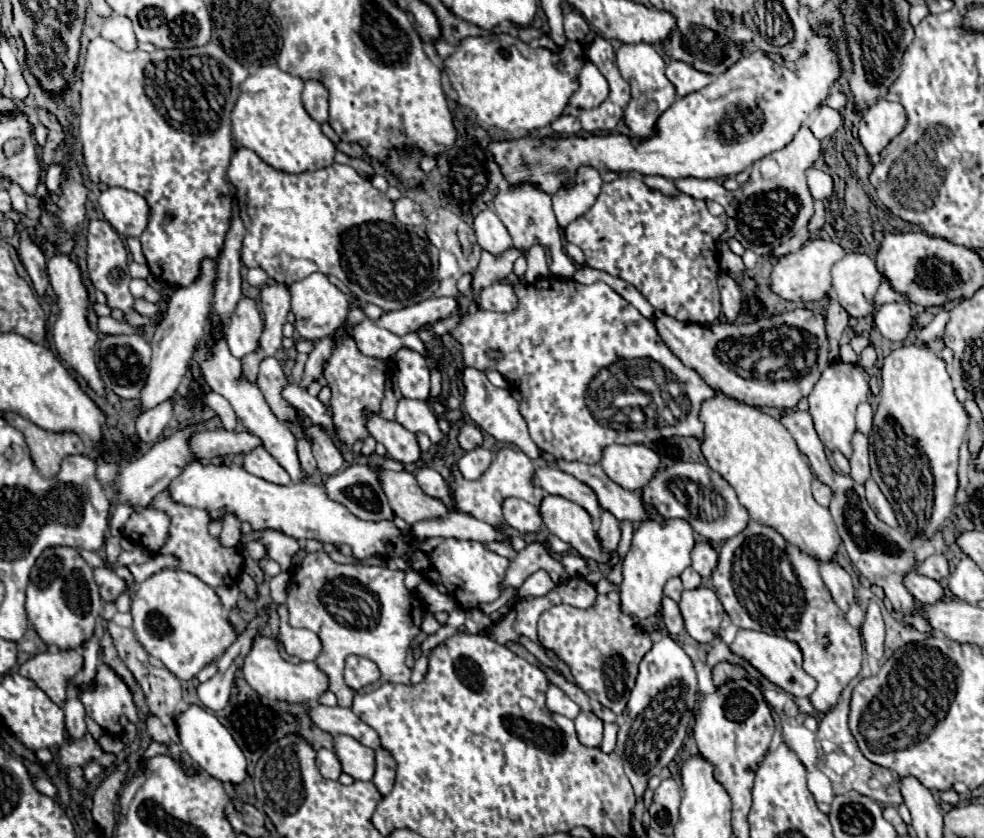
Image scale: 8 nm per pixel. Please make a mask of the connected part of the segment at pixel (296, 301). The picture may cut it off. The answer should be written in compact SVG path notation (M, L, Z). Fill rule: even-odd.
M312 273L308 277L304 277L302 281L296 281L290 285L290 301L292 301L292 311L296 315L296 323L294 329L298 331L298 335L302 339L312 339L318 341L322 337L332 335L338 327L342 327L348 319L348 311L350 305L358 301L358 297L348 295L344 291L340 291L336 285L332 285L328 281L326 275L322 273Z

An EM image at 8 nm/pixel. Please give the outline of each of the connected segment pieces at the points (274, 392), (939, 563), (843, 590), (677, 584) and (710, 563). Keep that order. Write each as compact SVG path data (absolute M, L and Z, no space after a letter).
M274 357L264 359L264 363L260 363L260 375L256 385L260 387L266 403L272 407L272 413L282 421L292 421L296 411L294 407L288 407L288 403L284 403L282 399L284 383L286 383L286 375L280 363Z
M933 554L932 557L928 557L924 563L916 563L914 569L924 575L924 577L930 577L930 579L936 579L936 581L942 581L944 577L950 575L950 569L948 569L948 561L942 554Z
M820 563L820 575L832 593L834 603L846 613L854 603L854 587L850 575L838 563Z
M678 577L670 579L670 581L666 583L666 587L664 587L664 595L670 597L670 599L674 599L674 601L680 601L680 593L682 593L682 591L684 591L684 587L682 587L682 581L680 581Z
M698 539L694 549L692 549L692 569L696 573L700 573L702 577L710 577L710 573L716 567L716 563L718 563L716 549L708 541Z

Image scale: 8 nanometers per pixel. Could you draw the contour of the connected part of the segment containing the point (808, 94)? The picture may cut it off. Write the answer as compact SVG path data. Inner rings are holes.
M814 33L814 37L808 41L808 51L806 51L806 57L802 57L802 63L798 63L798 71L792 71L792 69L788 69L786 65L778 65L778 63L774 63L764 51L756 51L756 53L750 53L750 55L744 55L738 63L734 63L724 75L720 75L720 77L716 77L710 85L706 85L704 89L700 89L700 91L694 91L694 93L690 93L690 95L686 95L686 97L680 97L680 99L676 99L660 117L658 117L658 121L656 121L656 127L654 127L654 133L648 137L648 139L640 139L640 141L632 141L628 135L588 135L588 137L576 137L576 135L572 135L572 137L518 137L518 139L496 139L496 141L490 141L488 143L488 149L490 149L490 153L494 155L494 161L496 161L496 165L500 167L500 171L502 171L502 175L504 175L504 179L506 179L506 183L510 185L510 187L516 187L516 185L520 185L520 183L532 183L532 185L536 185L540 191L544 191L544 193L548 193L548 195L554 195L554 193L558 193L560 189L564 189L564 187L572 187L574 183L576 183L576 171L578 171L578 167L580 165L588 165L588 167L594 167L594 169L598 169L598 171L602 171L602 169L606 169L606 171L614 171L614 173L640 173L640 175L662 175L662 177L666 177L666 179L672 179L672 181L676 181L676 179L684 179L684 177L696 177L696 179L716 179L716 177L728 177L728 175L736 175L736 173L740 173L740 171L744 171L744 169L748 169L756 159L762 159L764 155L768 155L768 153L774 153L774 151L778 151L778 149L782 149L782 147L786 147L790 141L792 141L792 137L794 137L794 133L800 129L800 125L802 125L802 121L828 97L828 89L834 85L834 81L838 79L838 75L840 75L840 65L838 65L838 55L836 55L836 51L832 49L832 39L826 39L826 37L822 37L822 35L818 35L818 33Z

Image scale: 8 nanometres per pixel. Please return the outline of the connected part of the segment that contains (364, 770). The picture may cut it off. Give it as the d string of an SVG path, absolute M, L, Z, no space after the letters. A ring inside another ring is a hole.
M336 735L334 751L342 763L344 773L356 781L370 781L374 777L374 751L370 747L364 747L352 737Z

